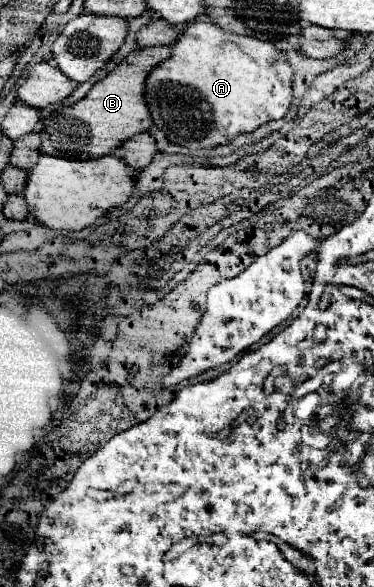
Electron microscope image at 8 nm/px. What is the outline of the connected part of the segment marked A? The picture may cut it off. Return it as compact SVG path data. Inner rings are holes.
M196 20L190 22L190 26L180 34L178 42L172 46L172 56L168 62L150 72L146 80L146 104L154 124L170 142L182 144L190 150L208 150L230 144L238 134L250 134L266 122L284 118L294 98L292 82L294 70L288 64L286 54L280 52L272 42L230 34L214 22Z

